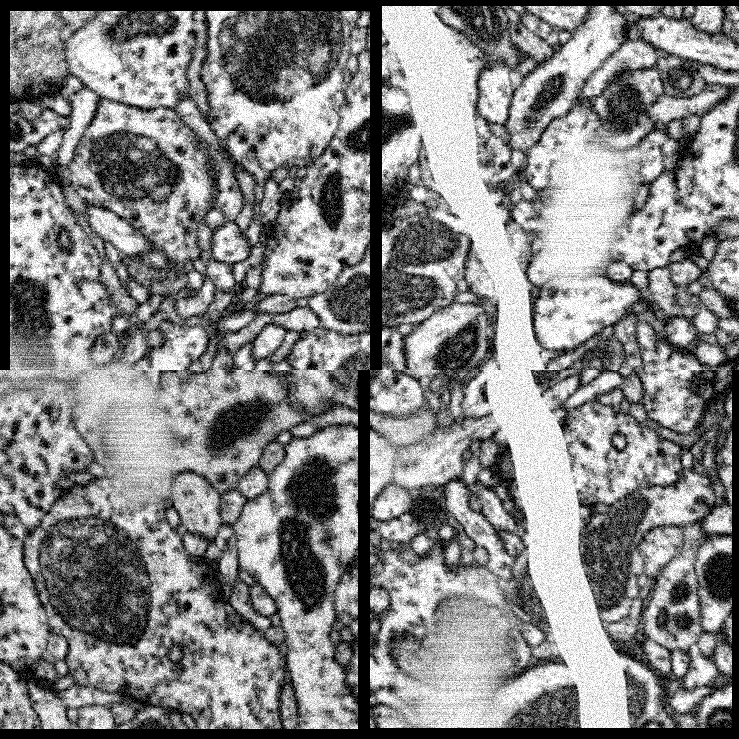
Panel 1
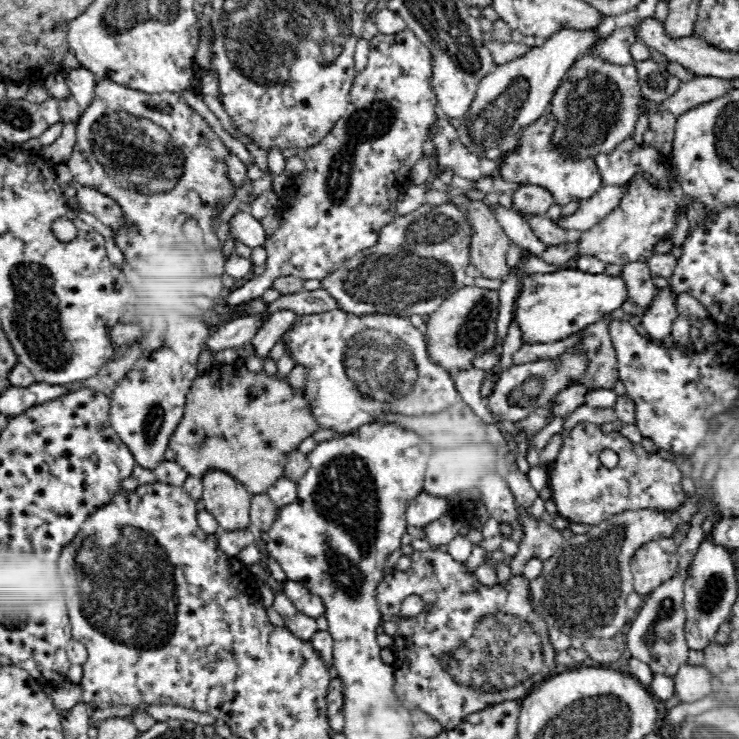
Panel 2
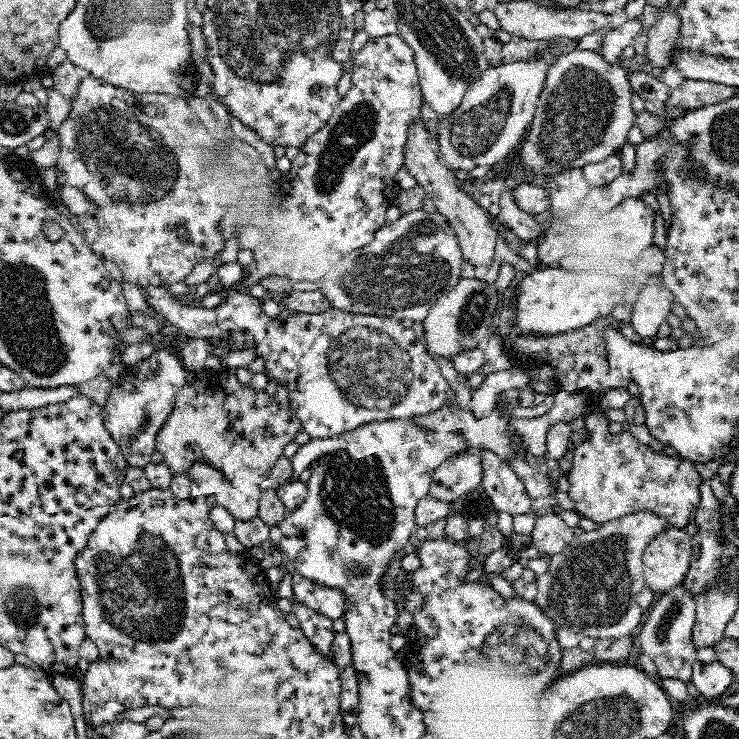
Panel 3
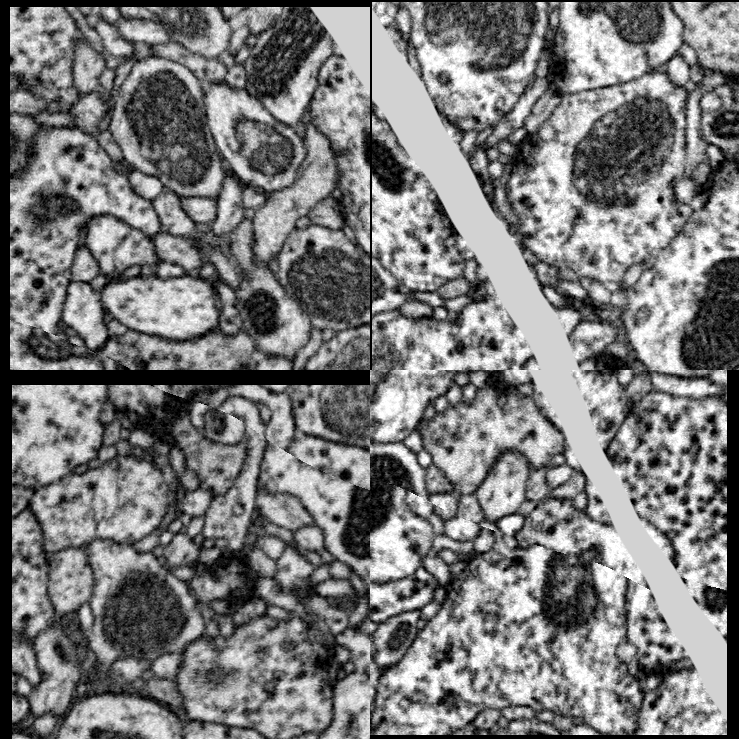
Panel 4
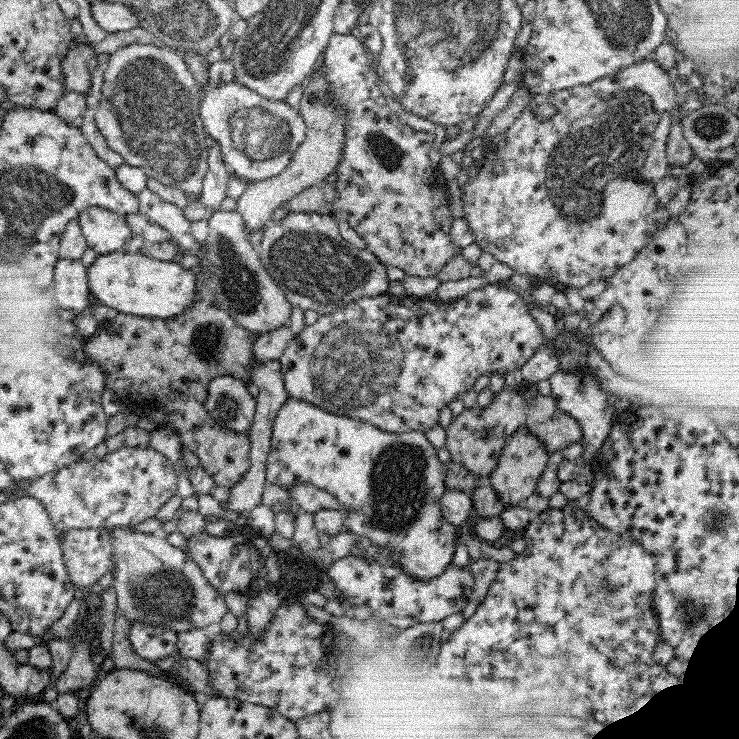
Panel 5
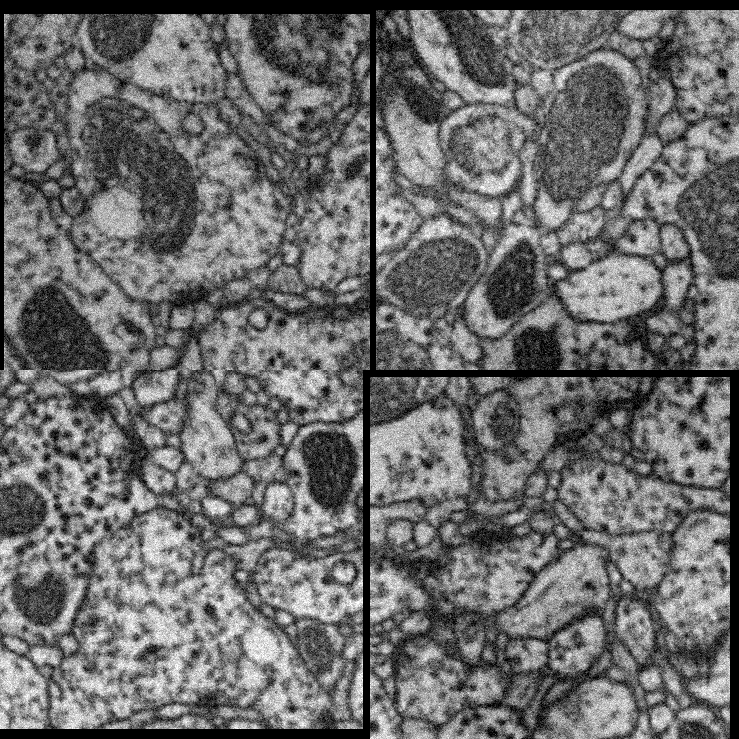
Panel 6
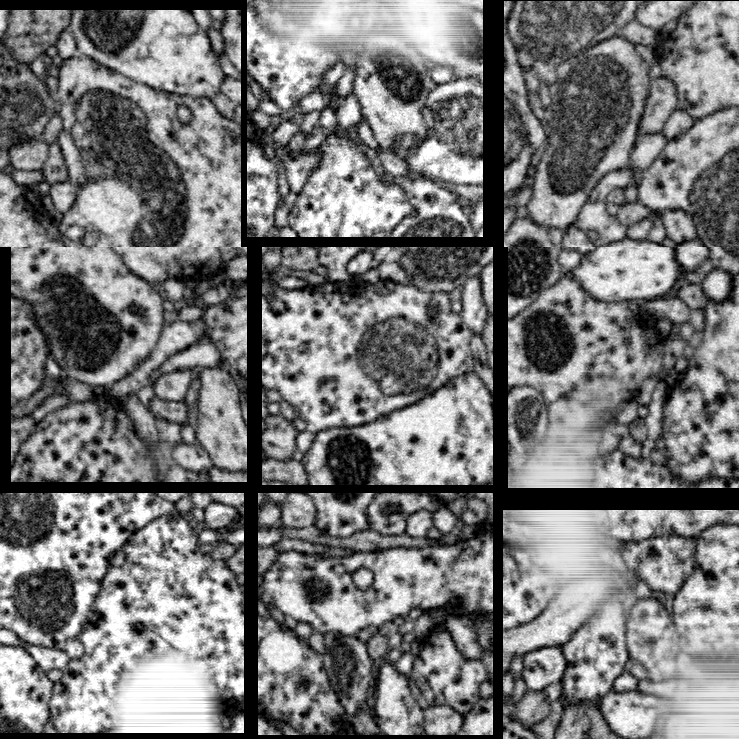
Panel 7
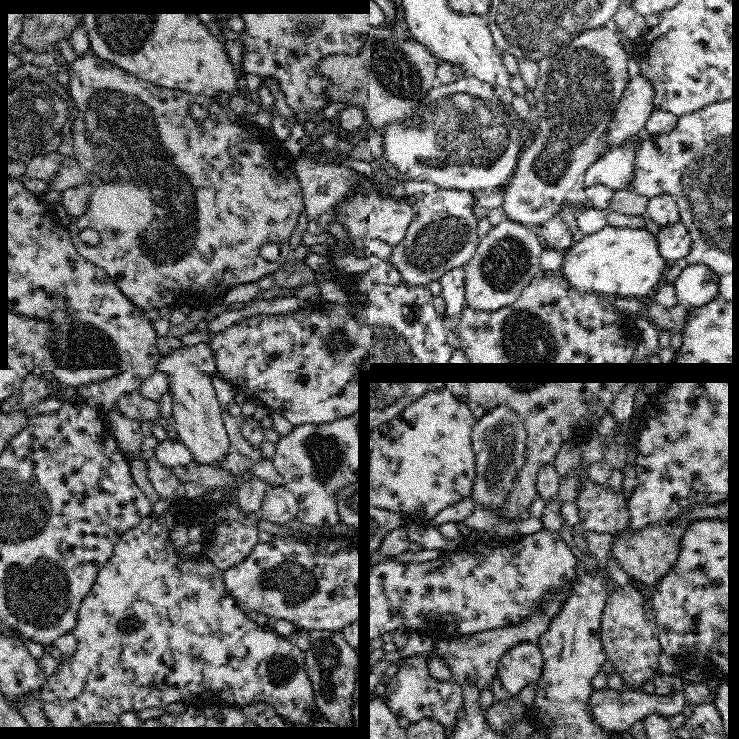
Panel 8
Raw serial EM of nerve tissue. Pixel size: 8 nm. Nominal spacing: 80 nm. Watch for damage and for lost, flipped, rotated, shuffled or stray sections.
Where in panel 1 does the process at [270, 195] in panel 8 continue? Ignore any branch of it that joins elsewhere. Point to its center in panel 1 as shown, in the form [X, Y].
[145, 166]

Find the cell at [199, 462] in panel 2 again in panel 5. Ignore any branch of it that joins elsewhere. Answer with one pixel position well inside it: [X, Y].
[475, 438]

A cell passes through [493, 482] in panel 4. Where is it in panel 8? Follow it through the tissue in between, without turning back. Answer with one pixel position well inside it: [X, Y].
[199, 419]

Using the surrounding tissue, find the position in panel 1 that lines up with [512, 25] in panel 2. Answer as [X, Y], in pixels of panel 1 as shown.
[549, 23]

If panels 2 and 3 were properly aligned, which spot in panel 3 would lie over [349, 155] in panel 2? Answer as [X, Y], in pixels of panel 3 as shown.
[338, 158]

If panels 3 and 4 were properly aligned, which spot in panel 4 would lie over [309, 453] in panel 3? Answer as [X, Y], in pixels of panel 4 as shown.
[401, 458]

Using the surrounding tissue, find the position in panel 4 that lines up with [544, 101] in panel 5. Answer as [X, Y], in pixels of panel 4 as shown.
[567, 100]

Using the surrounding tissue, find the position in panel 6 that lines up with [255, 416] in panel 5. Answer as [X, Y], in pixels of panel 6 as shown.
[473, 423]

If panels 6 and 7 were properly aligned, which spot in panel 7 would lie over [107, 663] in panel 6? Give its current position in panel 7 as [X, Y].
[111, 668]

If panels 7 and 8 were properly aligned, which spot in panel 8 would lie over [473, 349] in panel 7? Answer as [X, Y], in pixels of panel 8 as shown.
[450, 350]

